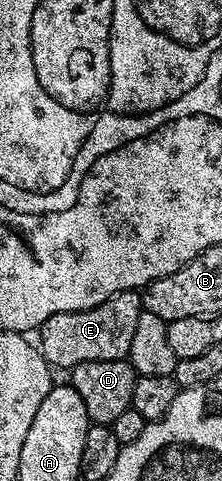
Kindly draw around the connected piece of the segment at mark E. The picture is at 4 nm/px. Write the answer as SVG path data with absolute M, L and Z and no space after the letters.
M120 290L90 306L55 312L36 327L35 334L41 337L39 349L53 364L72 364L80 358L122 353L131 340L131 330L135 328L138 309L138 295L131 290Z

